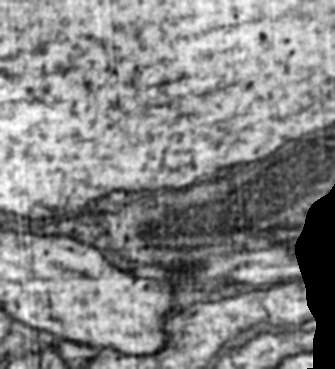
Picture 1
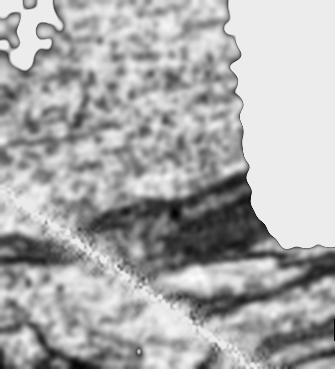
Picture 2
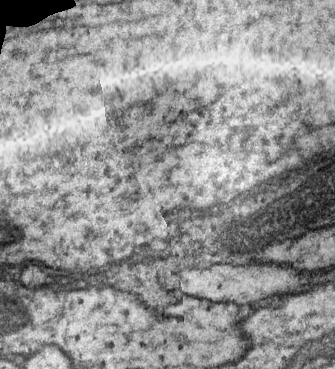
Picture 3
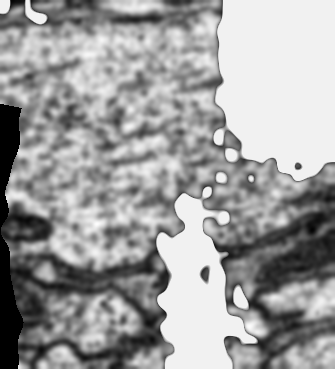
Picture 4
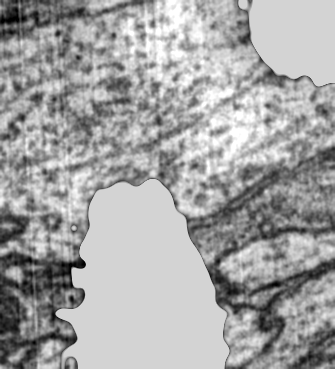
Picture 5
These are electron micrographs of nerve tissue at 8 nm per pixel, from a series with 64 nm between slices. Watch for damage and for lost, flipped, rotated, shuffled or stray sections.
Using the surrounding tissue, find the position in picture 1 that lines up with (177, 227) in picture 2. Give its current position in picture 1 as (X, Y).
(167, 217)

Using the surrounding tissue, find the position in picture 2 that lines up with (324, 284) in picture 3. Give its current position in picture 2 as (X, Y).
(295, 283)

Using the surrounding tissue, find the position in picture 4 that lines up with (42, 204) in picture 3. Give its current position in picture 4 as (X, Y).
(61, 200)

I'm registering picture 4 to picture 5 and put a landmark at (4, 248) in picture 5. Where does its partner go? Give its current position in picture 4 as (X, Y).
(39, 248)

